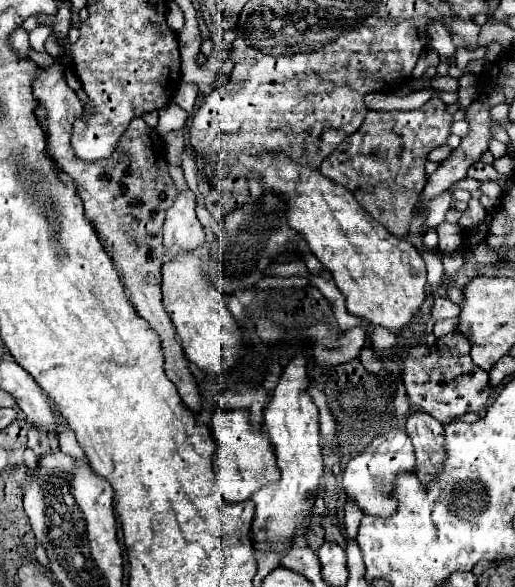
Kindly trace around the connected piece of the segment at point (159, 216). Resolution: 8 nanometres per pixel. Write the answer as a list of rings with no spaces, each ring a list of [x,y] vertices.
[[[55,59],[53,65],[41,69],[39,77],[33,81],[33,93],[39,103],[47,109],[47,149],[49,155],[69,173],[77,183],[77,195],[83,199],[85,217],[89,217],[91,227],[103,239],[105,247],[111,251],[111,259],[121,273],[125,289],[135,311],[157,331],[161,337],[165,353],[165,375],[175,383],[183,403],[191,411],[201,409],[199,385],[193,379],[189,361],[183,353],[183,347],[177,341],[175,327],[165,313],[161,303],[161,265],[163,265],[163,245],[161,245],[161,227],[165,221],[165,211],[175,203],[177,189],[167,171],[165,141],[151,129],[143,119],[133,119],[127,131],[121,135],[117,149],[111,157],[99,161],[81,161],[71,147],[73,117],[83,115],[83,105],[77,93],[67,85],[63,65]]]

